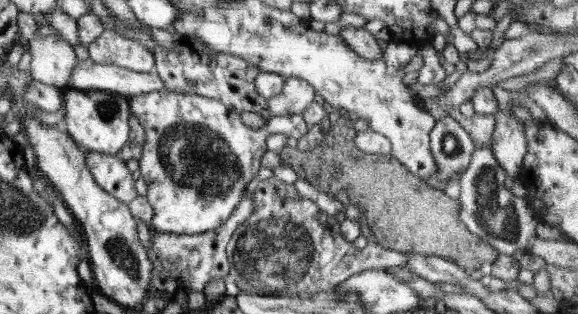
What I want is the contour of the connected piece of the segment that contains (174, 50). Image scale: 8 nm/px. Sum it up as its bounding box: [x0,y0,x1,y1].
[152,37,274,124]

